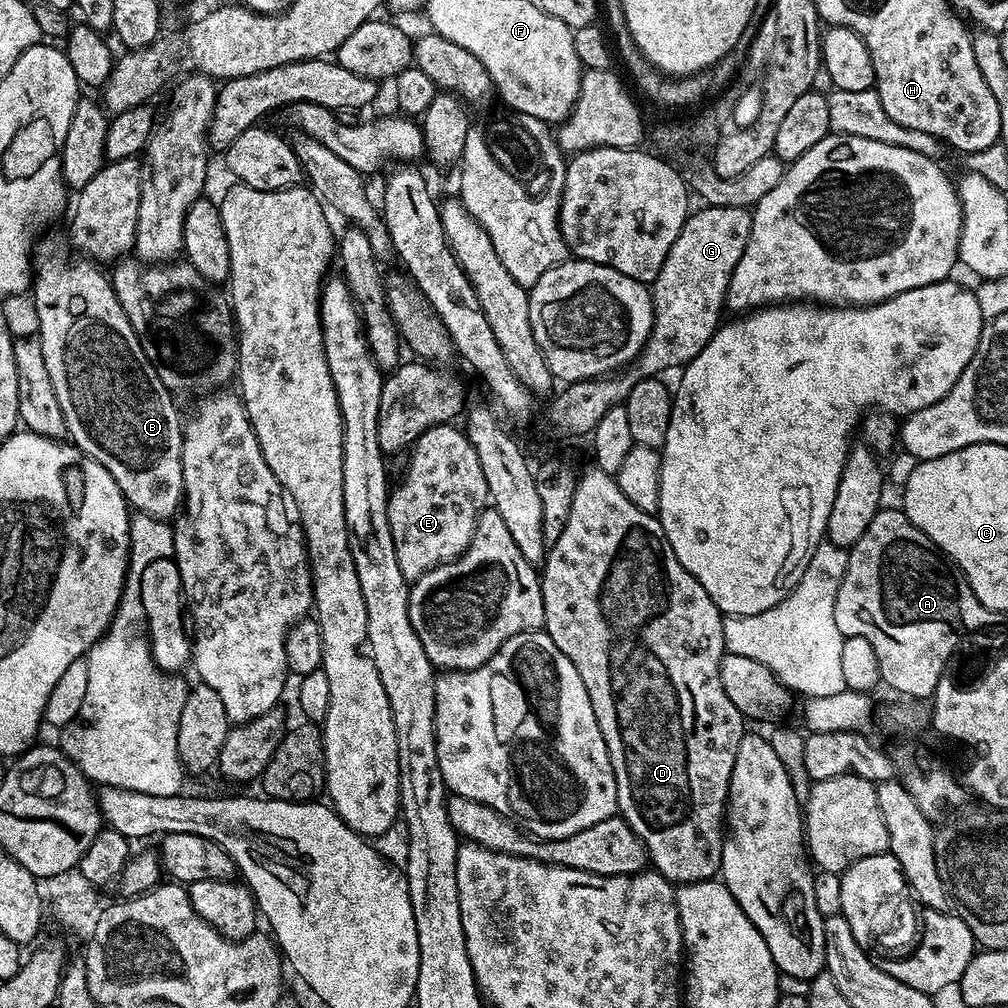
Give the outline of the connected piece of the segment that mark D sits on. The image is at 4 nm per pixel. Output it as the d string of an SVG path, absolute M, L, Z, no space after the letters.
M595 466L589 468L585 476L583 473L577 479L570 518L566 518L566 530L562 530L558 542L547 549L542 571L539 573L544 607L543 631L547 632L554 646L558 646L558 650L562 650L562 654L566 654L570 662L574 662L574 670L578 670L578 678L582 678L586 694L590 694L590 706L594 706L594 718L598 718L598 730L602 730L602 738L610 754L610 766L614 770L619 815L624 817L630 830L634 830L634 834L638 834L638 838L644 843L651 867L676 886L710 880L720 872L726 835L728 787L738 746L746 734L746 718L740 713L738 706L734 706L734 702L726 698L726 690L722 690L720 663L726 655L724 616L710 594L706 594L704 587L687 572L682 562L678 562L659 519L638 510L638 506L634 506L634 502L630 502L630 498L626 498L626 494L618 490L615 479L609 473Z

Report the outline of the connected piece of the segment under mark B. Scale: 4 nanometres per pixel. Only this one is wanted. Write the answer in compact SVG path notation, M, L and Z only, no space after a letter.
M48 252L34 264L34 279L30 297L36 303L36 324L46 357L46 371L54 382L62 418L66 418L67 435L71 443L82 449L94 462L110 470L110 478L118 482L129 509L171 521L181 511L184 499L182 474L182 416L176 413L177 401L168 391L154 366L146 358L134 334L134 326L126 318L112 288L112 281L99 272L97 265L87 258L71 260L64 252Z

